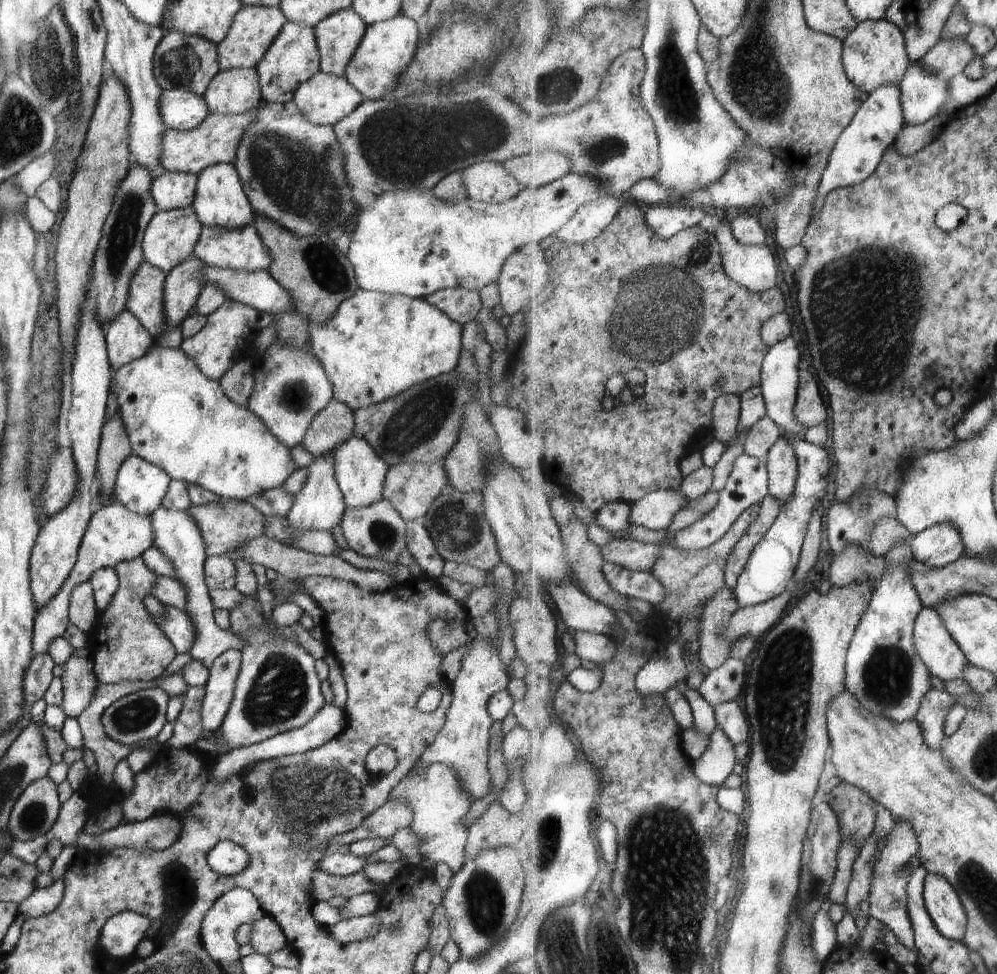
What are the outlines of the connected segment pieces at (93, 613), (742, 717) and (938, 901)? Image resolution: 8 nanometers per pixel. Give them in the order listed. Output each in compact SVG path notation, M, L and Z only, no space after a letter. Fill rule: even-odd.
M82 582L69 594L69 620L83 633L88 634L97 622L97 607L89 582Z
M729 701L715 707L719 728L726 732L736 745L751 742L751 725L740 704Z
M930 872L925 887L925 900L942 934L965 943L969 934L969 915L957 888L944 876Z

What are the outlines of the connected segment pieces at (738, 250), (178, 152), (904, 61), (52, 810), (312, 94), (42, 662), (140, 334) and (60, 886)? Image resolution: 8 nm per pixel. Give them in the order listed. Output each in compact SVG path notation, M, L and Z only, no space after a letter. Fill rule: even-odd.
M729 221L718 226L717 238L723 247L725 270L734 281L754 292L771 290L780 282L778 264L768 246L740 243Z
M261 100L256 107L238 115L210 113L195 130L176 131L166 128L163 135L161 171L177 171L198 175L207 167L216 164L234 165L241 139L247 127L255 122L257 113L265 106L264 102Z
M892 20L863 21L845 41L845 66L850 79L869 93L886 83L900 85L913 64L905 32Z
M49 777L33 781L14 804L8 832L20 842L47 834L59 818L61 807L57 785Z
M319 71L294 92L293 102L307 122L334 125L351 114L365 99L346 80Z
M47 653L33 656L33 662L24 674L25 706L30 707L34 702L43 699L54 678L52 674L54 666L55 663Z
M126 310L108 324L103 336L107 347L107 360L114 369L145 356L154 341L142 324Z
M62 878L55 880L53 884L44 889L36 889L35 892L19 906L17 912L26 920L28 917L40 917L51 914L62 901L65 883Z

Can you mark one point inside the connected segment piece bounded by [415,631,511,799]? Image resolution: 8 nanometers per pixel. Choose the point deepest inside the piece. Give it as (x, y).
(463, 743)

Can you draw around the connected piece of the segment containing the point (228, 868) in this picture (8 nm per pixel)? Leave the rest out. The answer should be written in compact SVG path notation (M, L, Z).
M221 841L207 855L207 864L214 872L223 876L235 876L246 869L246 852L231 841Z

